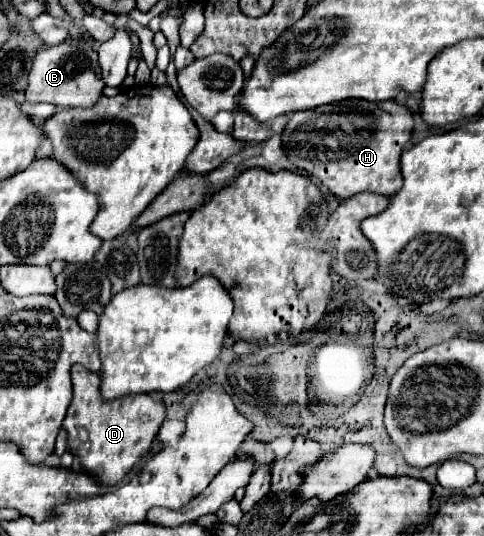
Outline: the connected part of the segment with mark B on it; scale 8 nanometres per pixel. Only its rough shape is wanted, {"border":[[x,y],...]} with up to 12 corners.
{"border":[[69,42],[43,46],[25,98],[91,108],[103,90]]}

